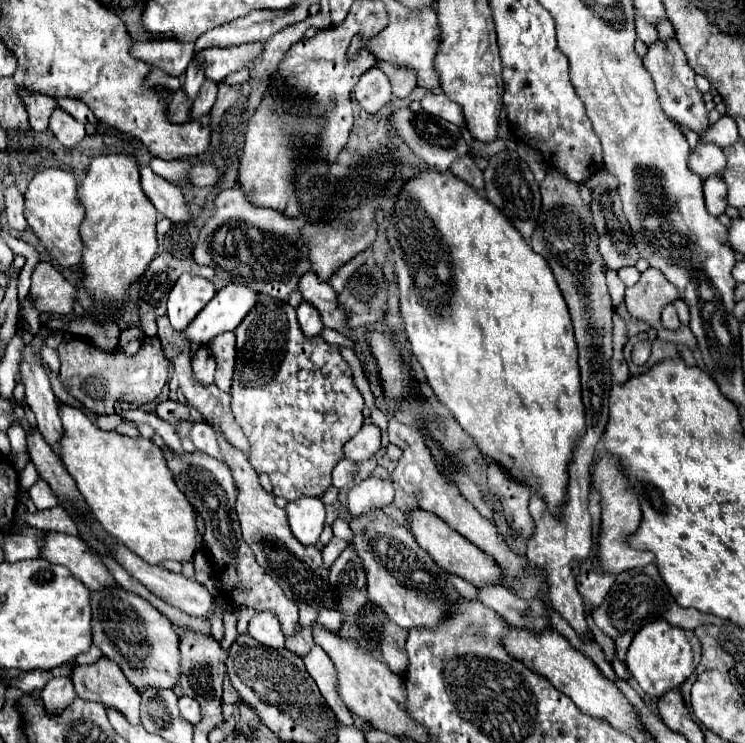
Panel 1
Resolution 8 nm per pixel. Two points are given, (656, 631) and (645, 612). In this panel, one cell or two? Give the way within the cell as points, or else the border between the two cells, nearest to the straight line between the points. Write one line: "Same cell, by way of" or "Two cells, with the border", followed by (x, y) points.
Two cells, with the border (624, 662), (635, 634), (645, 624), (663, 619), (673, 626), (694, 631)

